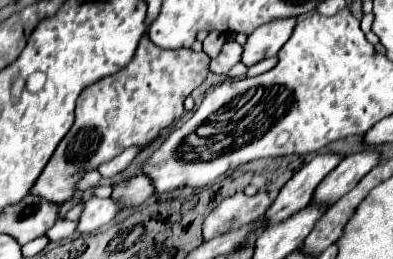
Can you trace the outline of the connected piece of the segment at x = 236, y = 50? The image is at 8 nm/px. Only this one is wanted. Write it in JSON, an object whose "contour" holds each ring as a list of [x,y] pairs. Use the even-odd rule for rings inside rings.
{"contour":[[[226,41],[220,55],[216,59],[212,59],[210,71],[226,75],[236,63],[240,63],[240,59],[242,59],[242,45],[236,41]]]}

